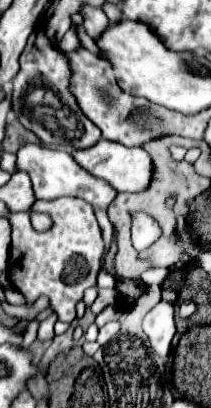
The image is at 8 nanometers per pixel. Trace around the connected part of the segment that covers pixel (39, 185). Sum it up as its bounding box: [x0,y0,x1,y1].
[17,143,117,241]

